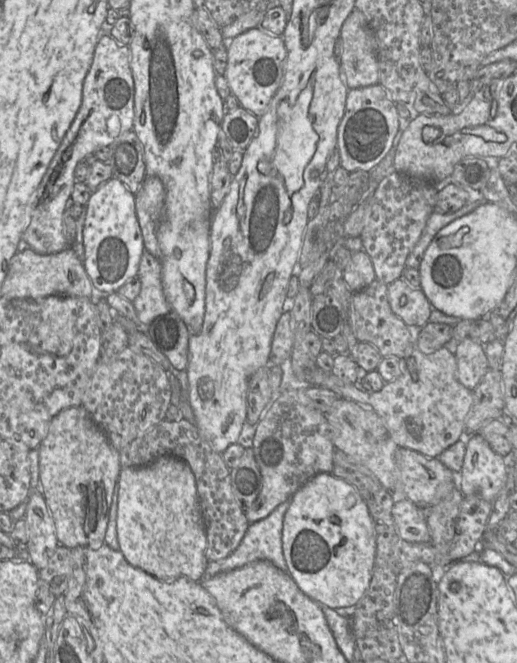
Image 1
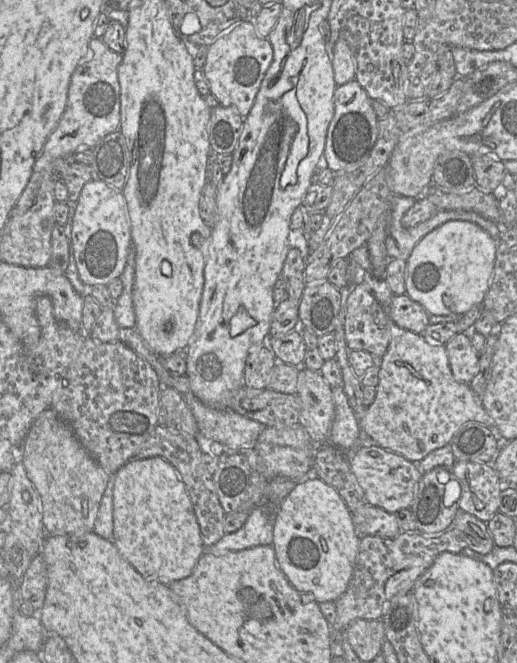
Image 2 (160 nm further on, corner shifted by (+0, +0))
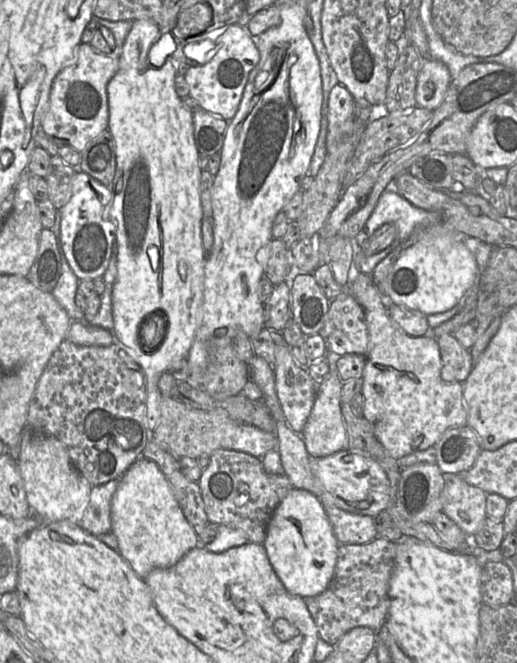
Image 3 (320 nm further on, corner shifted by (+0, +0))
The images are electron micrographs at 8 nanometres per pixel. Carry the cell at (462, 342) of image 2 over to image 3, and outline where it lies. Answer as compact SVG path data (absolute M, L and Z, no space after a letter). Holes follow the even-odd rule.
M444 334L436 340L442 361L441 378L446 382L463 383L474 365L470 349L463 347L450 334Z

